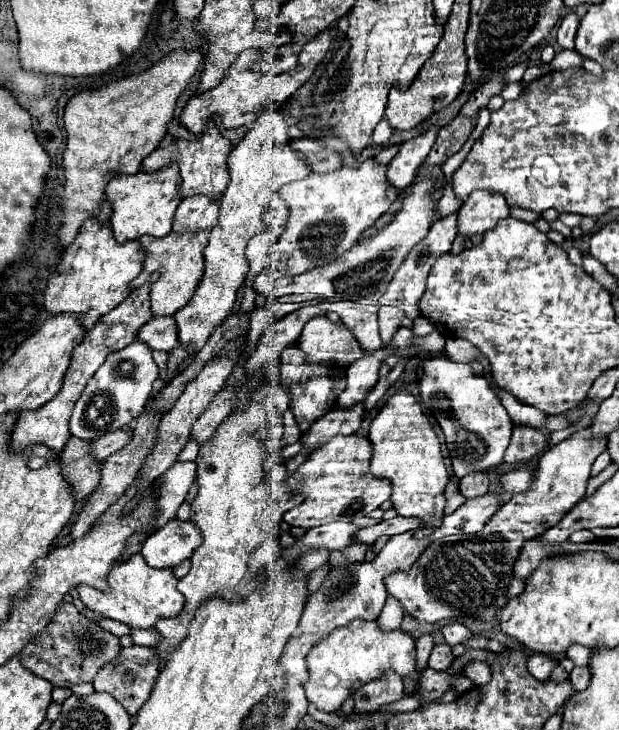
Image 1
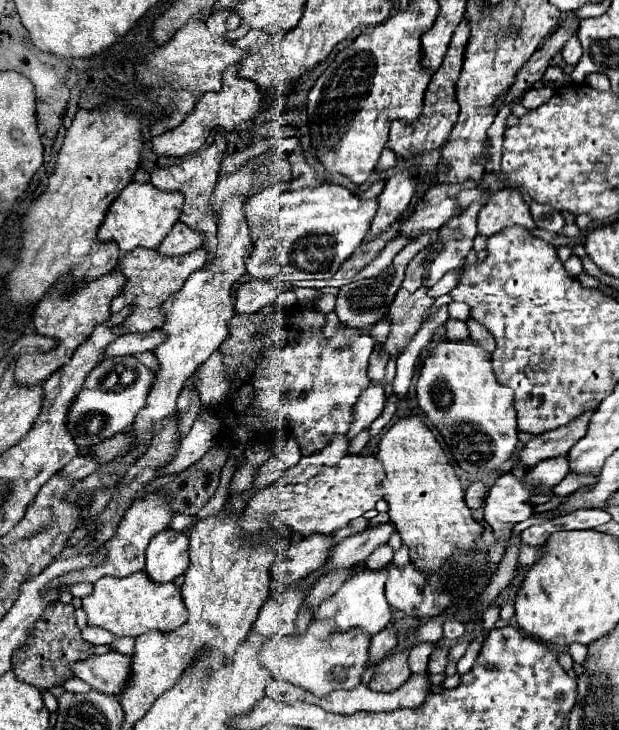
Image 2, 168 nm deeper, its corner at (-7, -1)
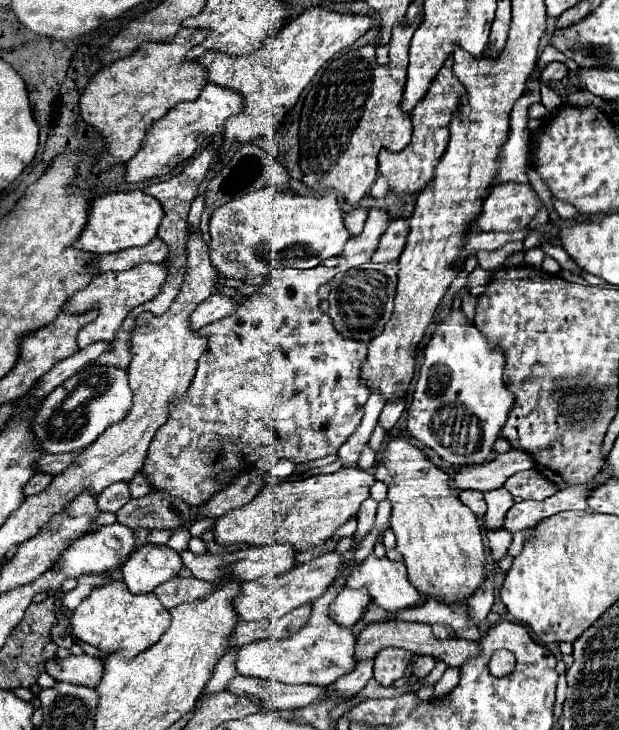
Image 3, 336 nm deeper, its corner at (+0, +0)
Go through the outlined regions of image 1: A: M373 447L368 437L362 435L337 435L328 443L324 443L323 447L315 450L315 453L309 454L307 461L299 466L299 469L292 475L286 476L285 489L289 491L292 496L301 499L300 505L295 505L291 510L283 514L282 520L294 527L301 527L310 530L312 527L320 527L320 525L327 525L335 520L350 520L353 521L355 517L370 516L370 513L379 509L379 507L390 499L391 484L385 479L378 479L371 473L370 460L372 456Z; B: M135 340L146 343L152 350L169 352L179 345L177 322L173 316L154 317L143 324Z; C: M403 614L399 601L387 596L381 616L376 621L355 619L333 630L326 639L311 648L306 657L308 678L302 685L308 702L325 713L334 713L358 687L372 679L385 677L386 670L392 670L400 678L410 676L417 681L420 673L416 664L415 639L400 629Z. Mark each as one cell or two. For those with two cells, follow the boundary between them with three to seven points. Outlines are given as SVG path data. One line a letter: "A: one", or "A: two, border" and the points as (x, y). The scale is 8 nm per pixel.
A: one
B: one
C: two, border (376, 621), (382, 630), (399, 629)

